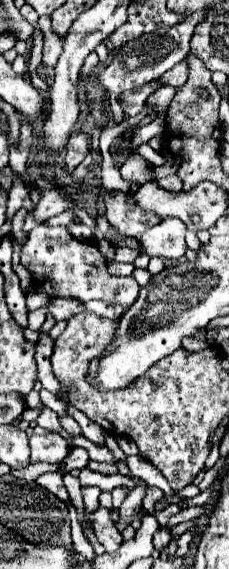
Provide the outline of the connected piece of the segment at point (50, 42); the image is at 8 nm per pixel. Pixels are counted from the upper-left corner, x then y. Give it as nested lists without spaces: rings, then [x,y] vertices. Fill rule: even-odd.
[[[40,17],[40,27],[44,33],[44,53],[42,53],[42,67],[46,69],[54,69],[56,61],[62,53],[62,37],[52,33],[52,25],[50,25],[50,17]]]

